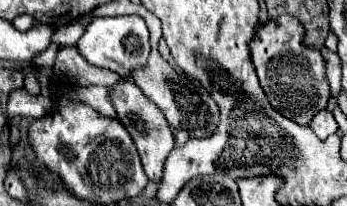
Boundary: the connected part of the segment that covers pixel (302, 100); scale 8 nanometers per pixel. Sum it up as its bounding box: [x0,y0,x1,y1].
[249,16,331,126]

